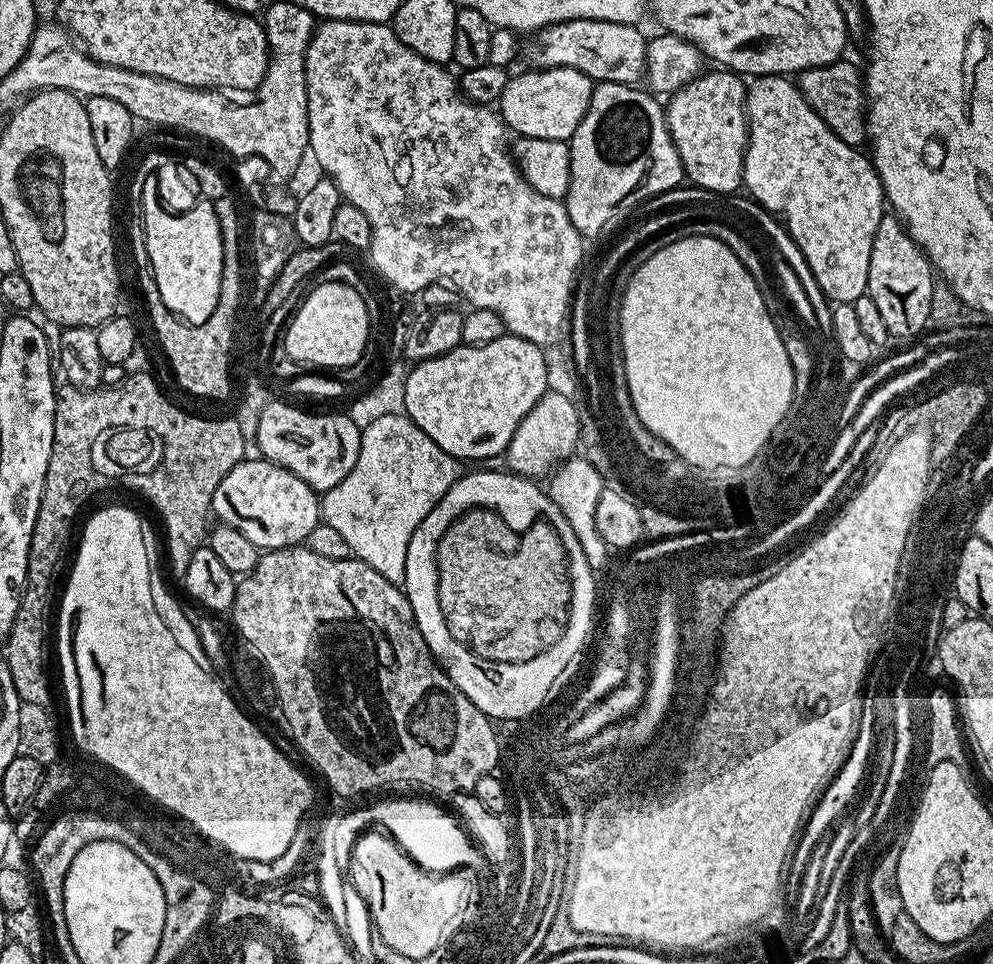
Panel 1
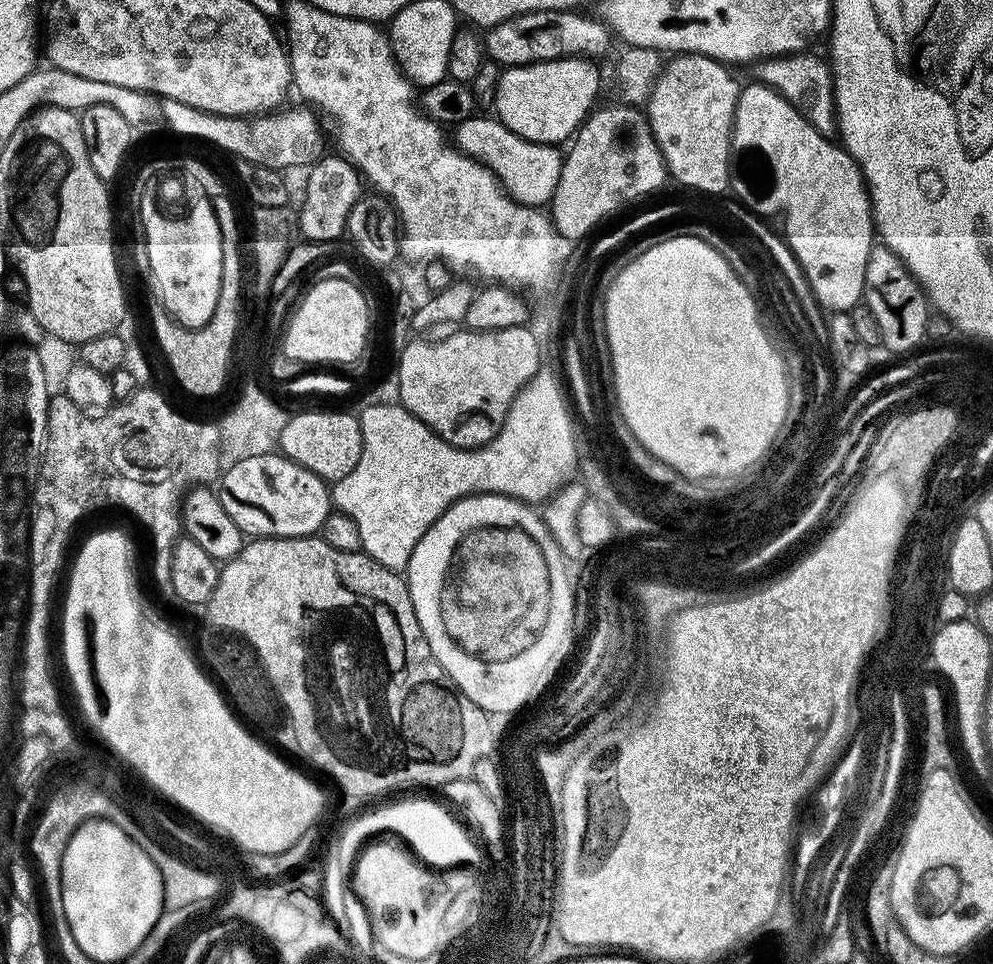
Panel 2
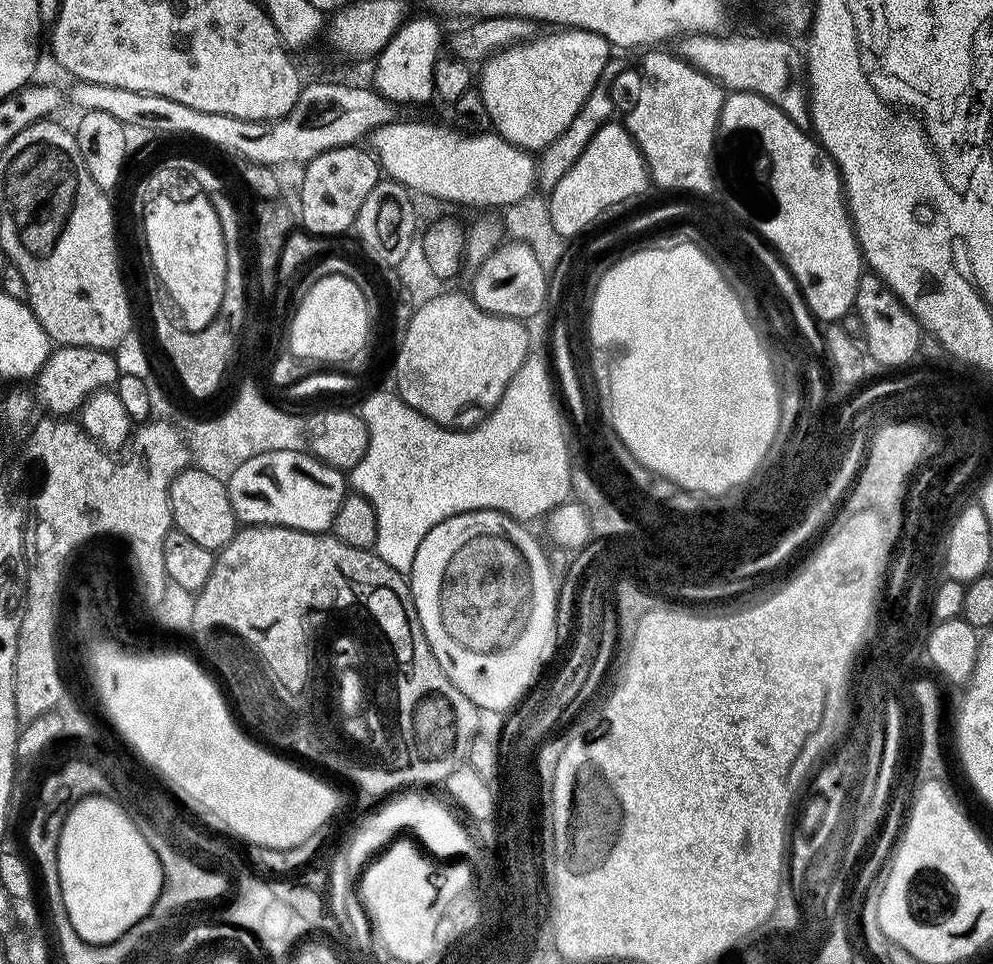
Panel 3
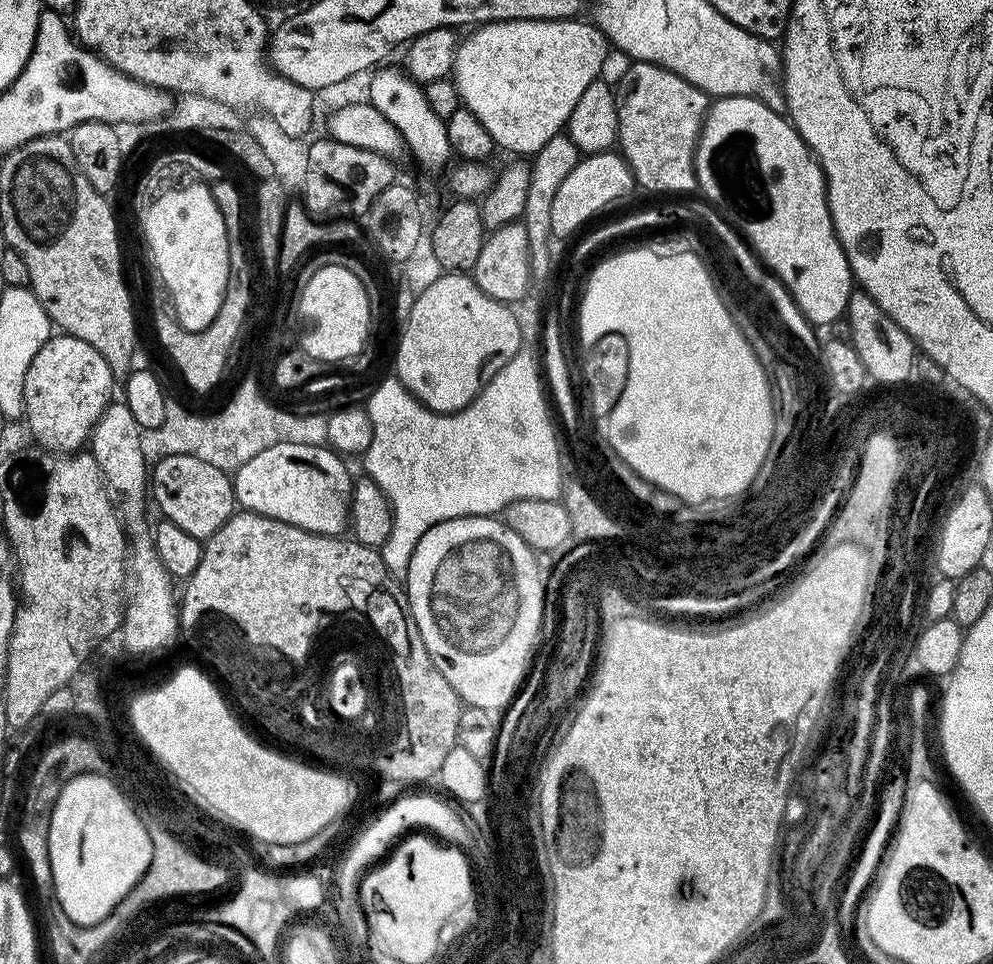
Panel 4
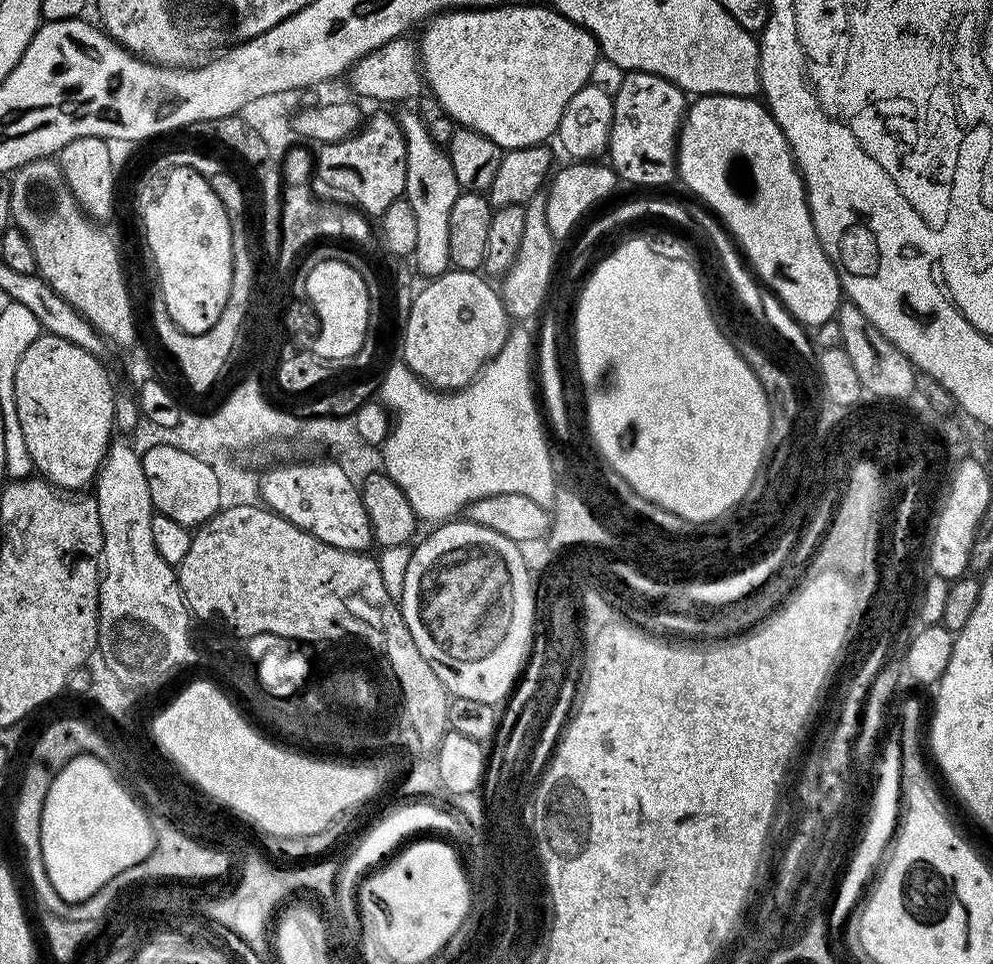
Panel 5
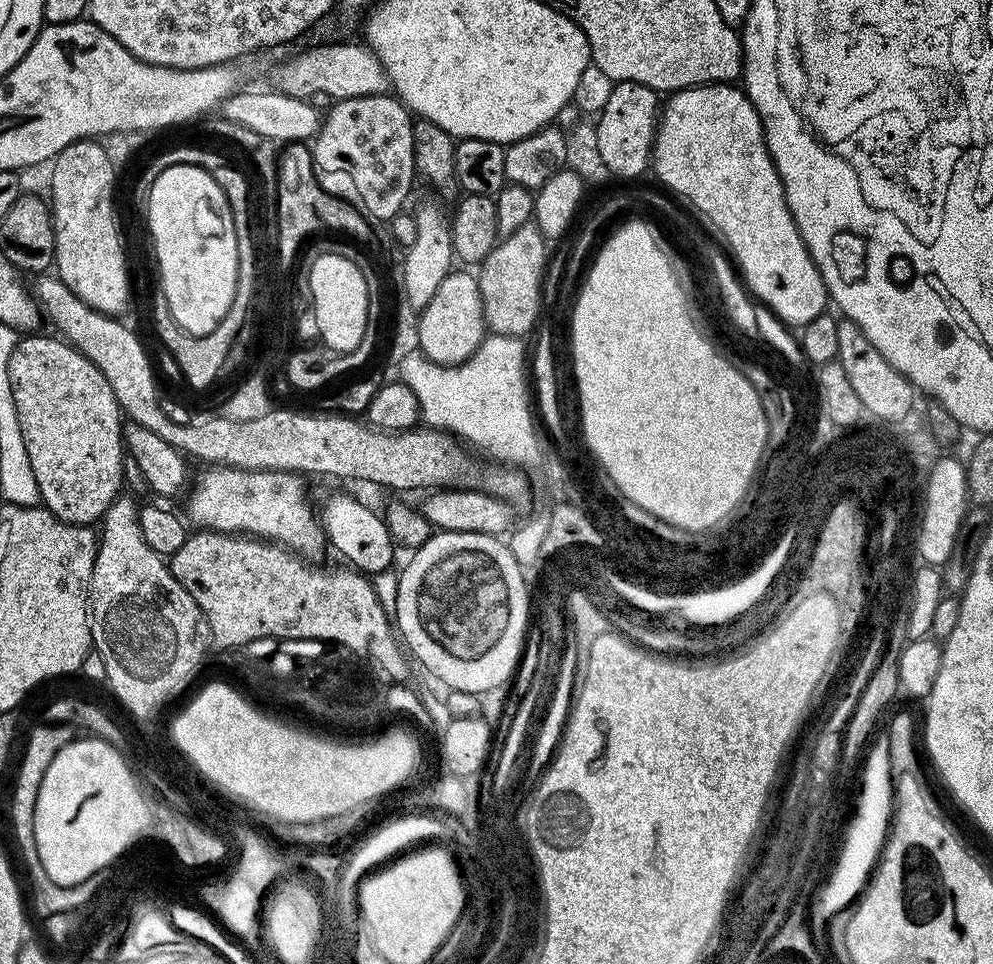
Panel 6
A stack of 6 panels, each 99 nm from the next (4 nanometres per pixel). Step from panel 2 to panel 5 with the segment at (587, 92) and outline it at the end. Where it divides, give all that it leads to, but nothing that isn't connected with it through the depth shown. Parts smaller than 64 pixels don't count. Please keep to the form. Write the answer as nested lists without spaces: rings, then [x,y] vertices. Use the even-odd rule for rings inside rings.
[[[509,2],[501,8],[457,8],[431,17],[423,28],[418,47],[431,95],[457,125],[486,134],[505,150],[552,140],[557,135],[563,108],[589,83],[598,57],[596,39],[583,26],[548,6],[535,8],[532,4]]]

